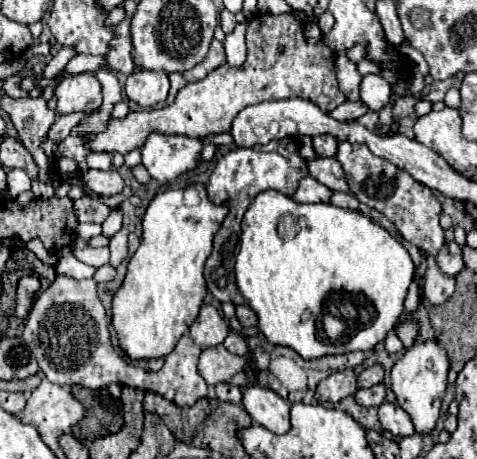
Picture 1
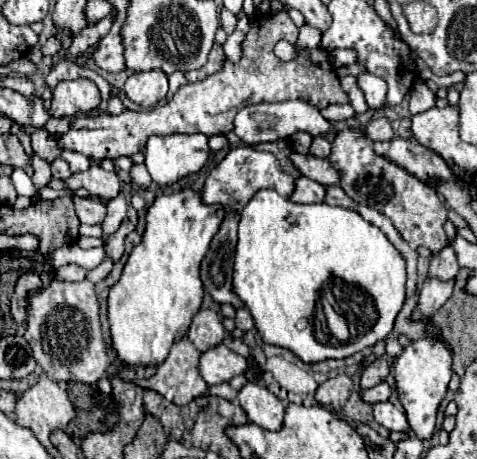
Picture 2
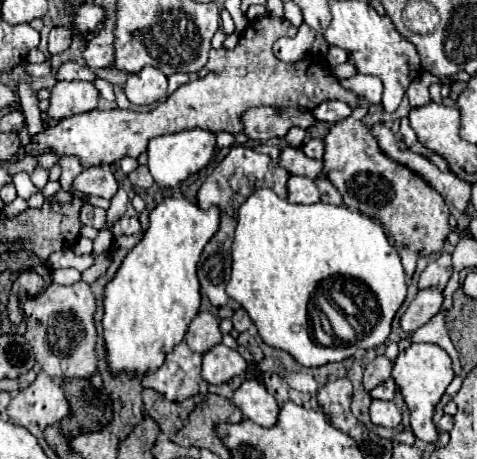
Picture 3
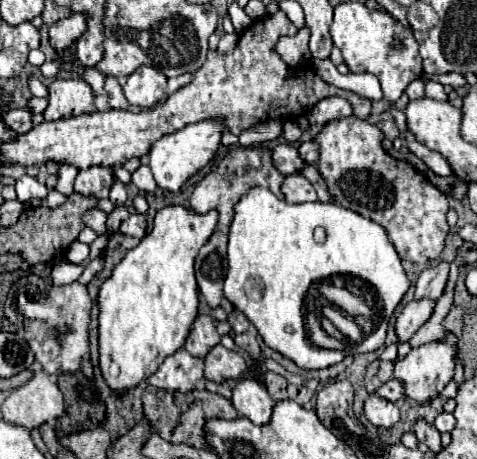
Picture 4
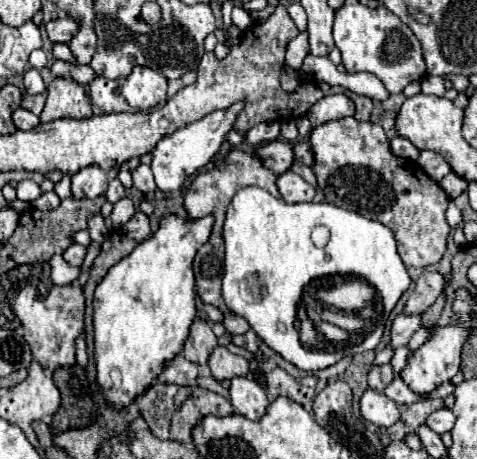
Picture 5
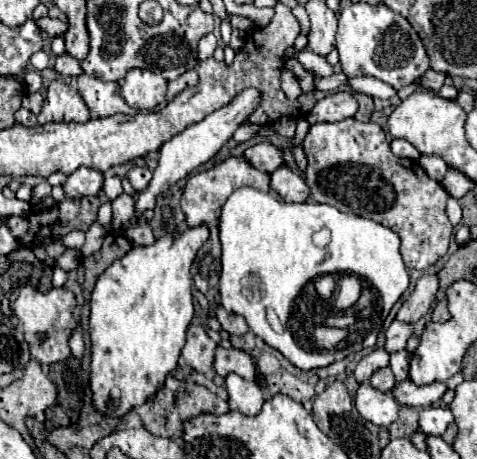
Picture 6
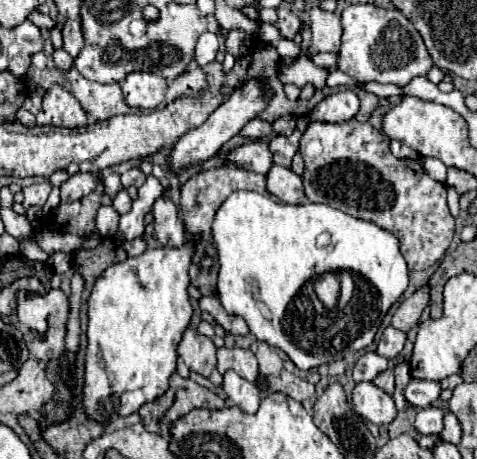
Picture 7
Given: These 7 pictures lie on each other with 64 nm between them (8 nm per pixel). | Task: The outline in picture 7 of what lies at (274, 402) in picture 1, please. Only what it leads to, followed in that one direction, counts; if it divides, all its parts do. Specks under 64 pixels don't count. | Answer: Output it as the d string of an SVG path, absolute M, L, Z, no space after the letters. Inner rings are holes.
M228 370L224 374L222 388L232 406L238 406L240 410L244 410L248 414L254 414L260 408L260 390L256 388L256 384L244 380L234 370Z

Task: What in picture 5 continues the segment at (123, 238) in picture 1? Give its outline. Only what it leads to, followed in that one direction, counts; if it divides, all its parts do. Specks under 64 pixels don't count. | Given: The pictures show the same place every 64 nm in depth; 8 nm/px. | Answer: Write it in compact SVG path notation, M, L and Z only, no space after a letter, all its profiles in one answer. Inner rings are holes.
M140 210L122 226L122 232L128 236L128 238L134 238L136 242L142 242L150 236L150 224L148 224L148 218L146 214L142 214Z

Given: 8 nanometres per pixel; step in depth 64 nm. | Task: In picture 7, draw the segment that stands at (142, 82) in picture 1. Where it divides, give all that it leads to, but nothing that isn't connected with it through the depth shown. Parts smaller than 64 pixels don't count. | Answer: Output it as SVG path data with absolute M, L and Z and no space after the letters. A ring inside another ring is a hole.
M130 72L122 82L126 104L140 110L154 110L164 102L166 88L166 80L152 72Z

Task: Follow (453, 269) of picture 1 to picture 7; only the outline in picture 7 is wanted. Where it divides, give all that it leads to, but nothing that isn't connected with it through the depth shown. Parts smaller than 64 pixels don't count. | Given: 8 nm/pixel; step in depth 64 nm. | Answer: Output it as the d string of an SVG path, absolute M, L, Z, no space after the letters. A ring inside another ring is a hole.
M426 282L410 298L406 298L402 302L402 306L396 310L396 314L392 318L392 326L396 326L398 330L404 330L404 332L418 326L420 314L424 312L428 302L430 302L430 284Z

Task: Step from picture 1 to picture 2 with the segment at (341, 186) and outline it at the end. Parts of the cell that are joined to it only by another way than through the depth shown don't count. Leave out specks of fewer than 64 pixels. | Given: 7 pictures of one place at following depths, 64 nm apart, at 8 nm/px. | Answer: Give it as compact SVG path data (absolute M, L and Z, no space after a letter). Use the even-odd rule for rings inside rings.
M298 152L290 154L294 166L310 180L320 182L322 186L340 186L340 174L332 166L328 158L316 158L316 156L304 156Z

